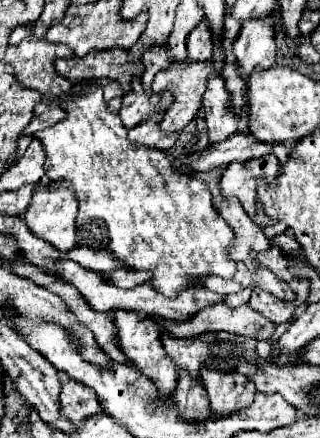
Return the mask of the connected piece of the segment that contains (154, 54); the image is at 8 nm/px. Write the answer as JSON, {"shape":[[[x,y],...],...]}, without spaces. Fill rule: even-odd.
{"shape":[[[152,47],[152,49],[146,49],[146,55],[142,57],[144,61],[144,73],[142,73],[142,85],[144,89],[149,93],[150,85],[154,81],[154,75],[162,69],[166,69],[166,65],[170,65],[170,57],[166,53],[166,47]]]}

